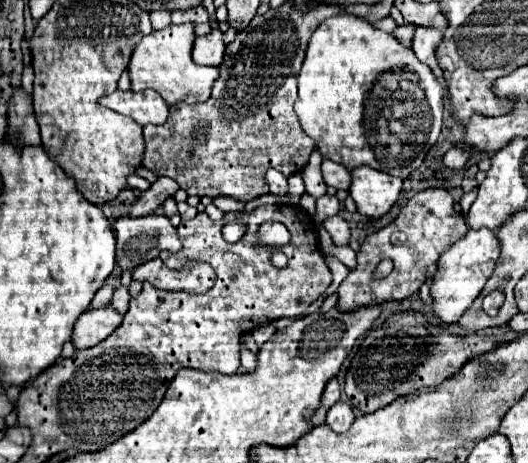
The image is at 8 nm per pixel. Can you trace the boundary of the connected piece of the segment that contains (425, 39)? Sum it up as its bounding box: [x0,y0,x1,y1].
[413,27,443,81]

